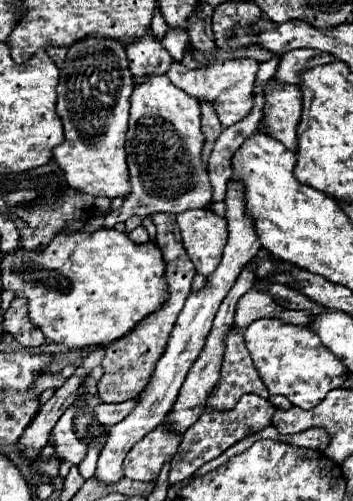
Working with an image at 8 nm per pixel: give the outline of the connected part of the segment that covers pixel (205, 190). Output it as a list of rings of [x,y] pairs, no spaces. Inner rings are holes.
[[[150,75],[144,83],[134,85],[130,97],[130,125],[126,133],[126,161],[130,171],[130,193],[124,205],[106,215],[104,227],[114,227],[132,215],[148,217],[152,213],[182,213],[186,209],[202,209],[212,199],[212,187],[204,163],[200,163],[200,147],[204,143],[200,131],[200,103],[174,87],[166,75]]]

